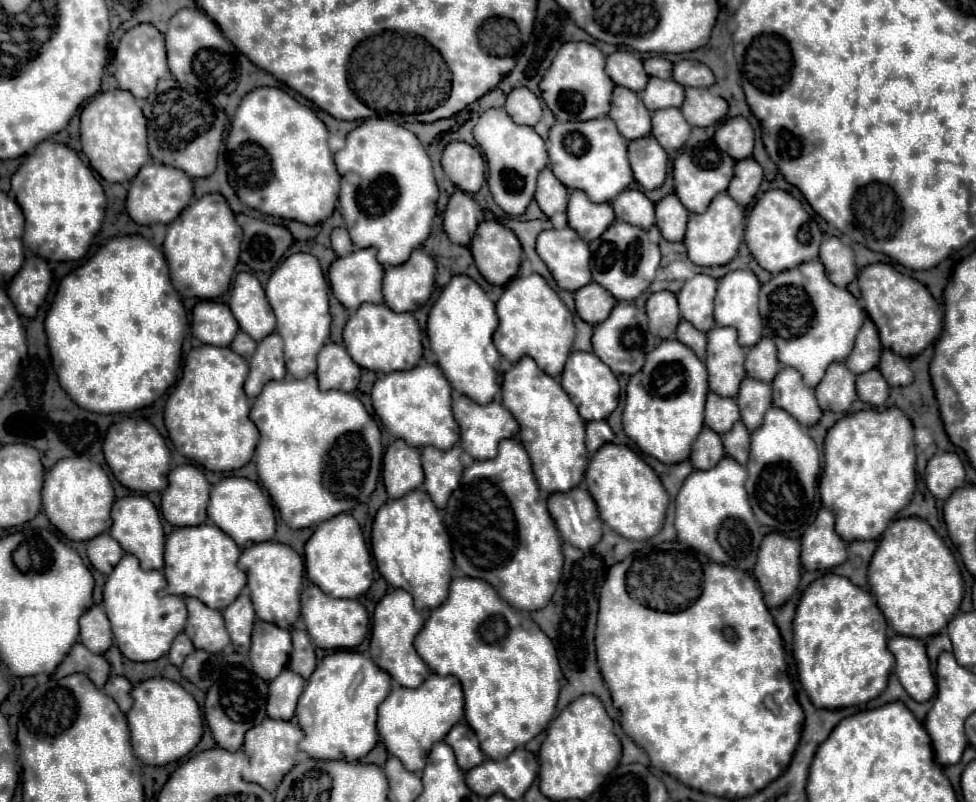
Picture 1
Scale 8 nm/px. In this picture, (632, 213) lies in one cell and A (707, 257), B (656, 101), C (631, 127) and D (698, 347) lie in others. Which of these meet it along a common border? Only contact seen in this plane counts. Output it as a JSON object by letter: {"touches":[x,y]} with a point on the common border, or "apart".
{"A":"apart","B":"apart","C":"apart","D":"apart"}

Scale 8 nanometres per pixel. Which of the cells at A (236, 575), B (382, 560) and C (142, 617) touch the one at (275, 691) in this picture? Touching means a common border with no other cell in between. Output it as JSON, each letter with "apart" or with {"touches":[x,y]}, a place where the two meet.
{"A":"apart","B":"apart","C":"apart"}

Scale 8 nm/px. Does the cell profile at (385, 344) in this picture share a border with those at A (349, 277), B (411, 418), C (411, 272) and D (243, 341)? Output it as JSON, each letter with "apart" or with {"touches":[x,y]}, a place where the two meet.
{"A":{"touches":[365,303]},"B":{"touches":[400,370]},"C":{"touches":[396,311]},"D":"apart"}

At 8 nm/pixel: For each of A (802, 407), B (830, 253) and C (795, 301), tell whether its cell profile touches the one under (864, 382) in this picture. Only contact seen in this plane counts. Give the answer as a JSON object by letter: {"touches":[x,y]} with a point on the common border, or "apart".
{"A":"apart","B":"apart","C":"apart"}

